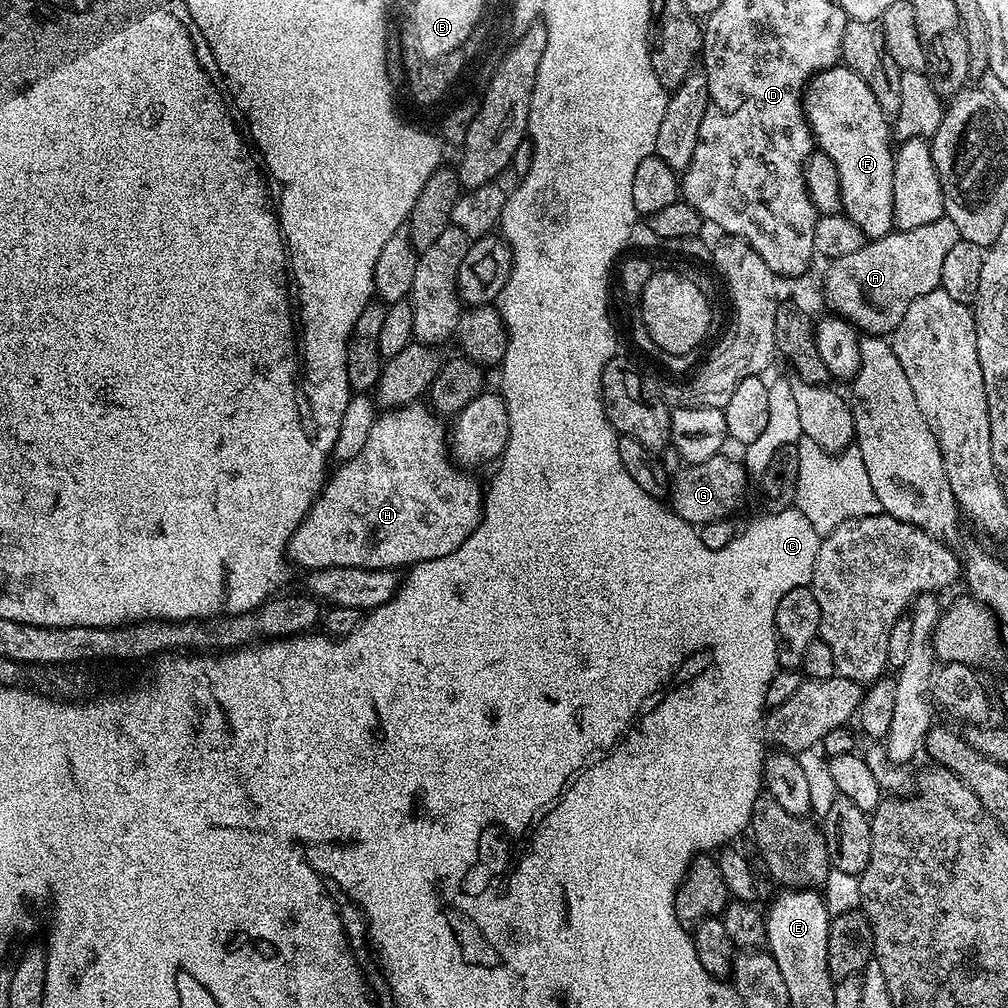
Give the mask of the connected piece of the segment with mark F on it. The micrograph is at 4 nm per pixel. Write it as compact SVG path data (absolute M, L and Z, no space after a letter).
M837 66L809 79L803 101L815 147L825 152L838 170L843 215L850 217L869 241L888 235L894 228L896 158L890 120L878 106L878 98L857 72Z

